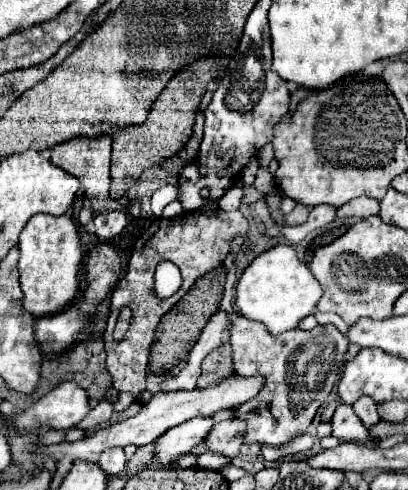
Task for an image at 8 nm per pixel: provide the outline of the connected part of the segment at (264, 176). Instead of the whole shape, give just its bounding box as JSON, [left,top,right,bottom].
[252,169,274,195]

